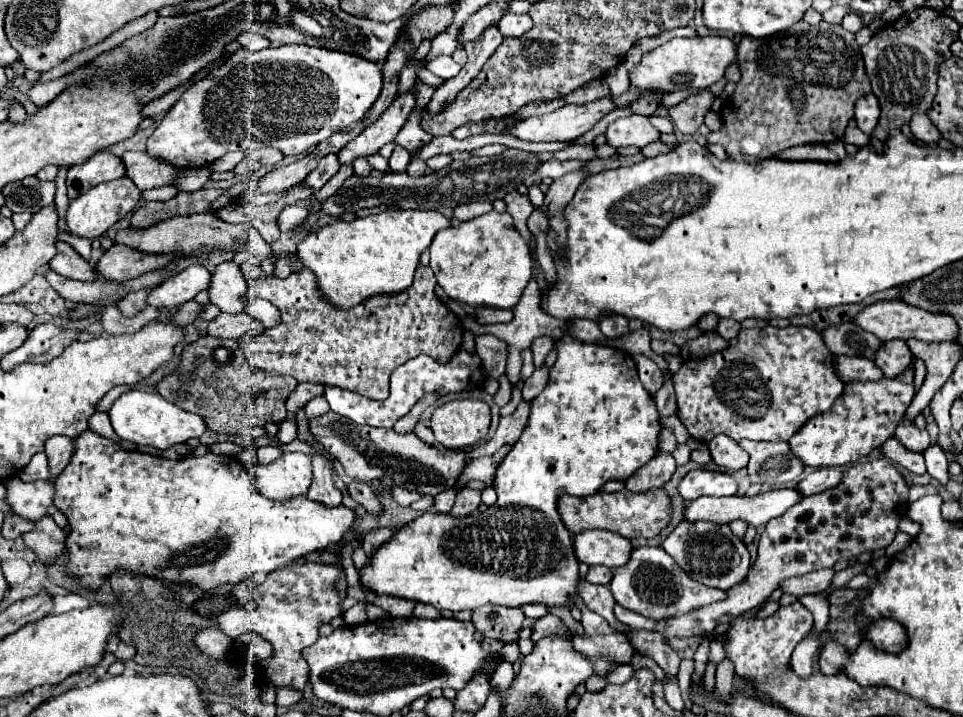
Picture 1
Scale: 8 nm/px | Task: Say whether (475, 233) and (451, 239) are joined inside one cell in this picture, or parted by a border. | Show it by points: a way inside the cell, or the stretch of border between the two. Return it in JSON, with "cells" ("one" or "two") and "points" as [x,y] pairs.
{"cells":"one","points":[[463,240]]}

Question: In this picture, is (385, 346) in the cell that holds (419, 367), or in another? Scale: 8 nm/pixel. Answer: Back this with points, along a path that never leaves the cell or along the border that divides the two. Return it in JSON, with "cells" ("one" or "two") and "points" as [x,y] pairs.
{"cells":"two","points":[[390,382],[393,371],[397,367],[410,361],[412,358],[418,357],[420,354],[430,355],[433,359],[438,360],[438,362],[446,362]]}

